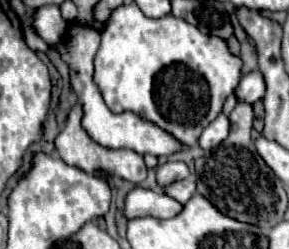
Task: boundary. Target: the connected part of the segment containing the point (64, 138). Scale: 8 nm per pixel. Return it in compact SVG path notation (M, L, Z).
M77 103L71 113L69 113L69 119L63 127L63 131L59 133L59 137L55 139L55 147L57 147L57 153L59 157L67 163L67 165L73 165L73 167L79 167L87 173L109 173L109 175L117 175L121 179L127 179L131 183L141 183L145 177L147 177L147 167L145 167L145 161L143 161L143 155L131 151L131 149L107 149L99 143L95 143L87 131L83 129L81 125L81 117L83 117L83 107L81 103Z

